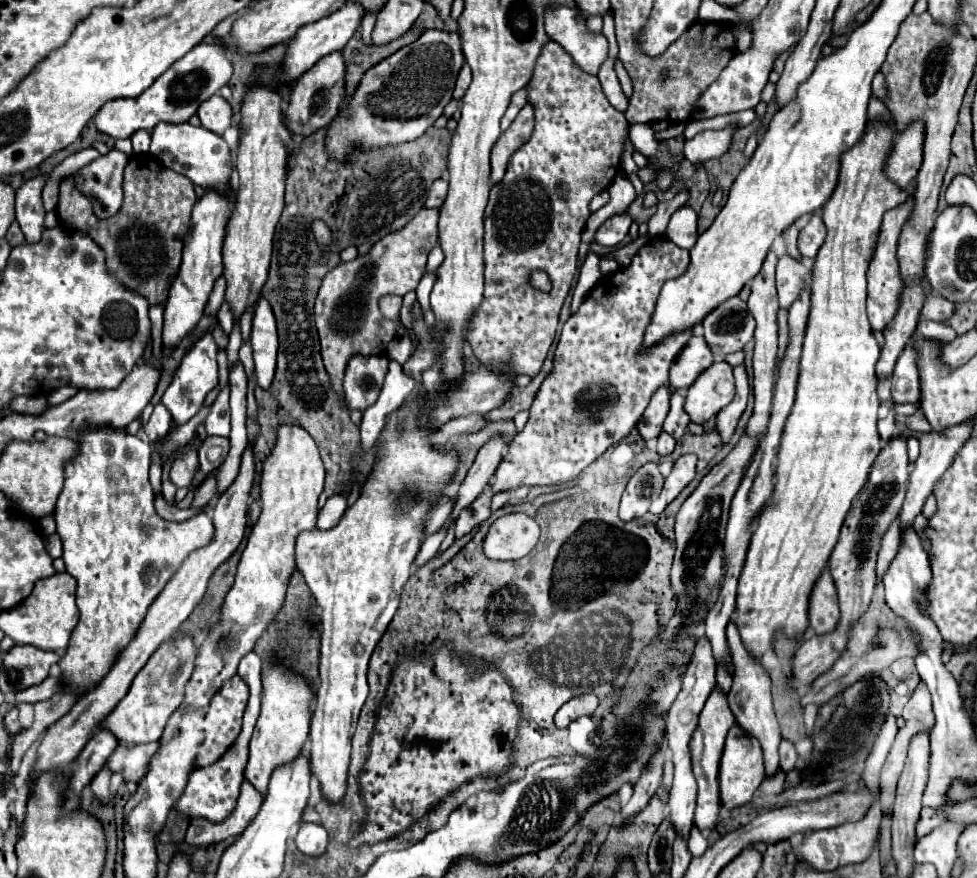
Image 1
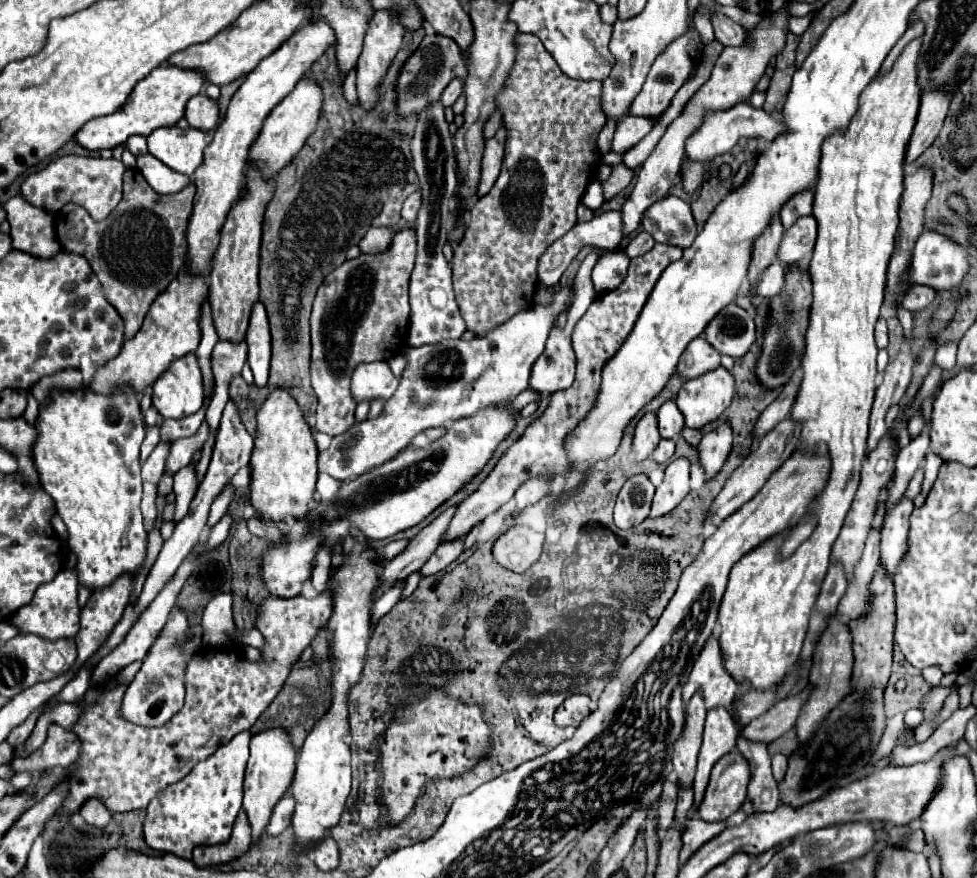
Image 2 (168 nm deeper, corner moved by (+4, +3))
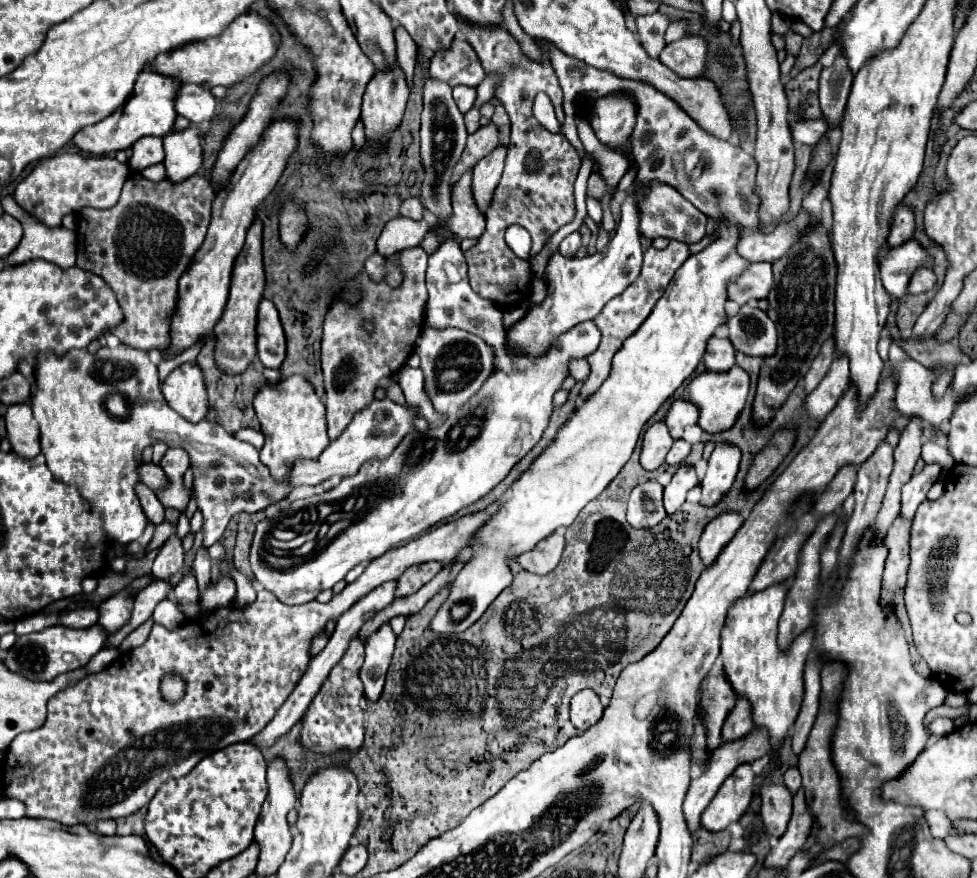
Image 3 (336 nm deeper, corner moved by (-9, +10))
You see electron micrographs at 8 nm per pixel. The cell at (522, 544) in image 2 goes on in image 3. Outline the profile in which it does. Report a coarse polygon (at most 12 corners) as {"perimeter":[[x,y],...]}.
{"perimeter":[[554,532],[518,564],[550,574],[564,552],[564,534]]}

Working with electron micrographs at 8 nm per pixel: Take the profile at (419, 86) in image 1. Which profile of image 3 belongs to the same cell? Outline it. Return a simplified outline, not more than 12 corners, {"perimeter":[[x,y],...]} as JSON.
{"perimeter":[[468,42],[432,56],[432,76],[476,88],[486,76]]}

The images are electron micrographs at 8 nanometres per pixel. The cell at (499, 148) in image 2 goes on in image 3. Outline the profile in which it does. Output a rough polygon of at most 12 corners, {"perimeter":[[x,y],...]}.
{"perimeter":[[498,146],[474,168],[472,198],[484,214],[506,160]]}

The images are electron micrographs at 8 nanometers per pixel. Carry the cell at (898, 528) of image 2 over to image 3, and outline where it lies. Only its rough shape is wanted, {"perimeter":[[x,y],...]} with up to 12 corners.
{"perimeter":[[926,464],[902,486],[902,512],[912,520],[938,480],[940,464]]}

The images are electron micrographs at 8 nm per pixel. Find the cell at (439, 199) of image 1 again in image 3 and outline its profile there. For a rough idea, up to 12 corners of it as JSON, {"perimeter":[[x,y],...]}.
{"perimeter":[[418,198],[400,206],[400,216],[422,220],[424,208]]}

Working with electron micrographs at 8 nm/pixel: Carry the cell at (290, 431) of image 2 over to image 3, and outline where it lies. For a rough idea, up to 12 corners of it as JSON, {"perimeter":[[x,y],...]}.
{"perimeter":[[300,374],[264,384],[260,460],[288,476],[330,444],[326,408]]}

